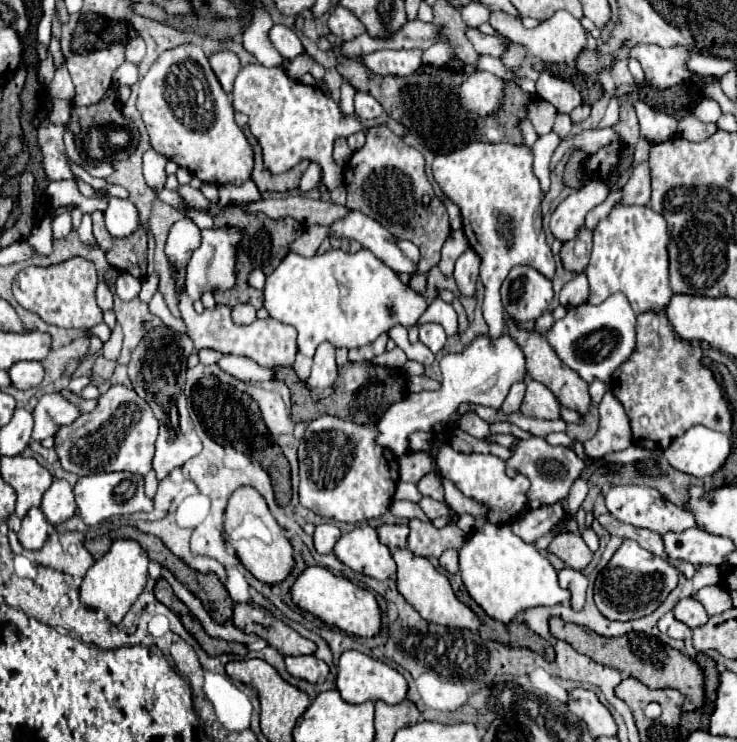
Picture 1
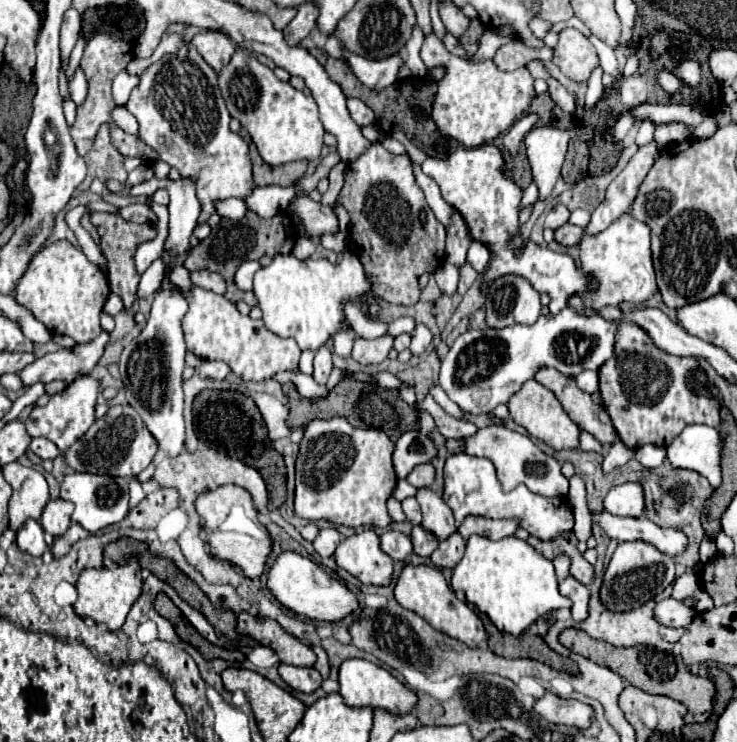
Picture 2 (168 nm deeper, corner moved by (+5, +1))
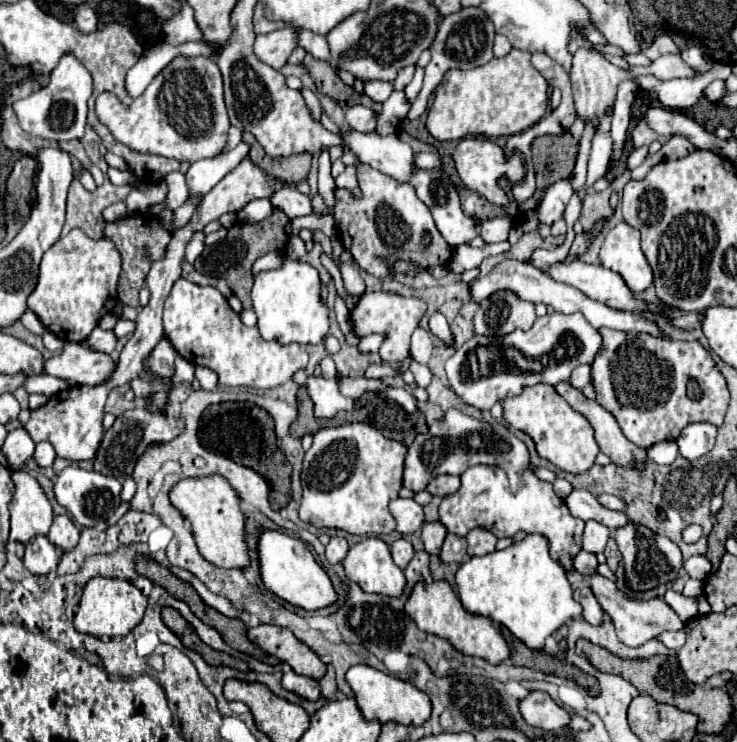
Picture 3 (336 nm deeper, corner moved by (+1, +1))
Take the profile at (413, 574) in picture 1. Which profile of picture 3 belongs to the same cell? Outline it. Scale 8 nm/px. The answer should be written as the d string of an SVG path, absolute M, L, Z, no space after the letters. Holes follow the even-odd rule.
M440 579L440 581L418 581L414 585L414 589L412 589L406 605L404 605L404 611L416 621L416 625L422 631L434 633L438 637L448 639L464 655L482 657L482 659L486 659L492 665L502 663L510 655L510 649L508 649L504 637L490 623L490 619L466 611L462 607L458 595L454 593L454 589L450 587L450 583L446 579Z

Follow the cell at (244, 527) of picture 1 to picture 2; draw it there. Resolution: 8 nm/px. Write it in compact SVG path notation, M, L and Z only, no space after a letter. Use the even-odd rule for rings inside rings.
M220 485L214 491L204 491L196 499L196 513L202 519L202 529L208 535L208 551L214 559L228 561L242 569L250 579L262 575L266 559L272 549L272 539L266 527L258 521L250 493L238 485Z

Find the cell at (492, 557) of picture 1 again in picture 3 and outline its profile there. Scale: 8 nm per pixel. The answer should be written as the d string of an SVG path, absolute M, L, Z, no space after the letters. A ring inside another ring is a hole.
M528 535L502 551L468 557L456 571L456 589L466 611L494 619L530 649L542 649L550 633L582 613L580 603L572 599L566 571L550 557L542 535Z

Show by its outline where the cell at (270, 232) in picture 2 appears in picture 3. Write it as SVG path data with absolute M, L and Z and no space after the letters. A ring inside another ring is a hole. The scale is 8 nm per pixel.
M274 209L272 215L264 221L258 223L242 223L238 221L236 225L232 225L228 229L228 235L224 239L220 239L214 245L204 247L202 255L196 259L194 267L198 273L208 275L208 277L222 277L226 279L226 283L230 285L230 289L234 291L234 295L242 301L244 309L252 309L252 299L250 299L250 289L252 289L252 263L270 253L270 251L286 251L288 247L288 235L286 235L286 225L290 223L290 219L280 211Z

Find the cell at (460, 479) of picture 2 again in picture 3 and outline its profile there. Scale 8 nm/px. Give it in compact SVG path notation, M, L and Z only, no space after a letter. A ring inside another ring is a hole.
M494 465L468 467L460 475L460 481L460 489L452 495L446 495L440 503L440 521L450 533L466 537L468 531L478 525L488 527L496 537L512 537L518 531L538 533L548 539L550 557L564 569L572 569L572 559L582 547L584 521L570 515L566 503L554 493L552 483L540 481L536 475L526 473L524 493L510 493L506 473Z

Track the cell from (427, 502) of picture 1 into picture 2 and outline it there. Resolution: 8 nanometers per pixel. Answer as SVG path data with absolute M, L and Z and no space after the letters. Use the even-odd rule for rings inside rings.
M408 497L402 501L402 511L406 515L406 521L410 521L412 525L420 525L422 521L422 513L420 513L420 505L414 497Z

